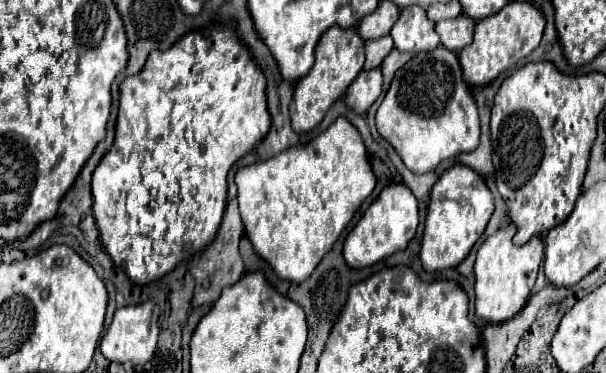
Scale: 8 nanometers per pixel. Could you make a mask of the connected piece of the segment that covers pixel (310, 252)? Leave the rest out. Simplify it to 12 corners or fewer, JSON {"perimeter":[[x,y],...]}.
{"perimeter":[[339,117],[237,169],[253,249],[303,283],[375,189]]}

